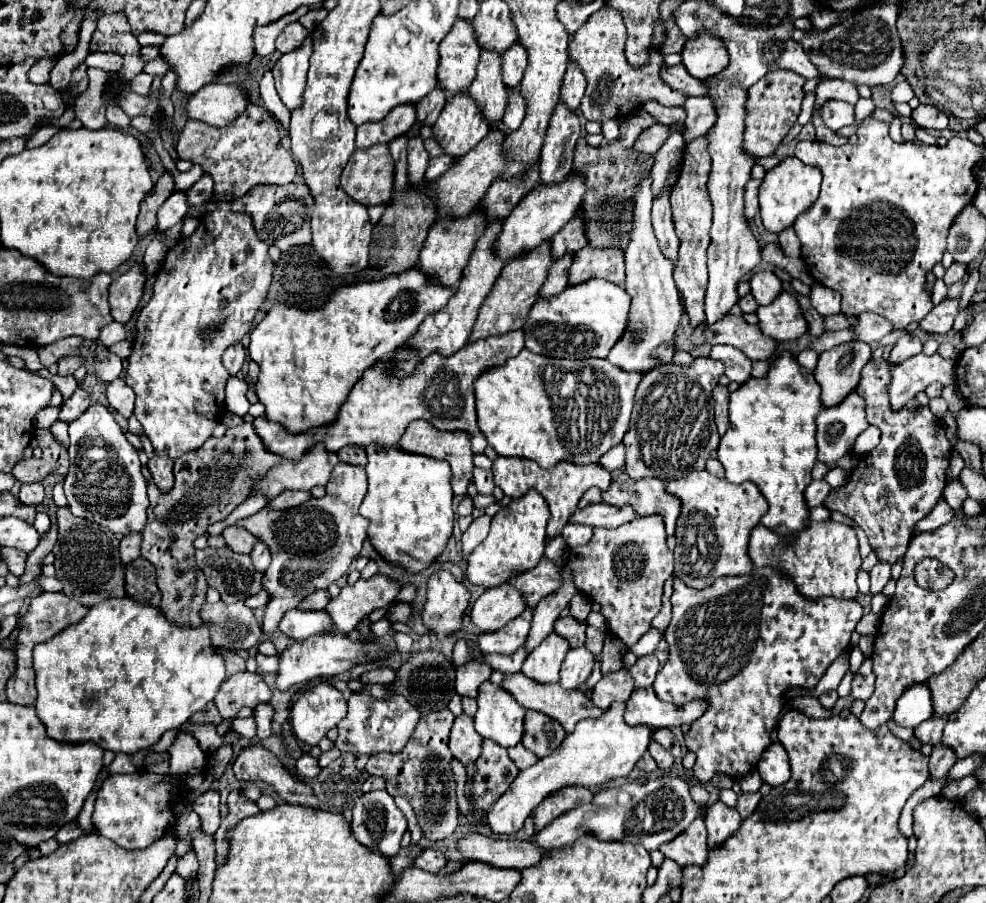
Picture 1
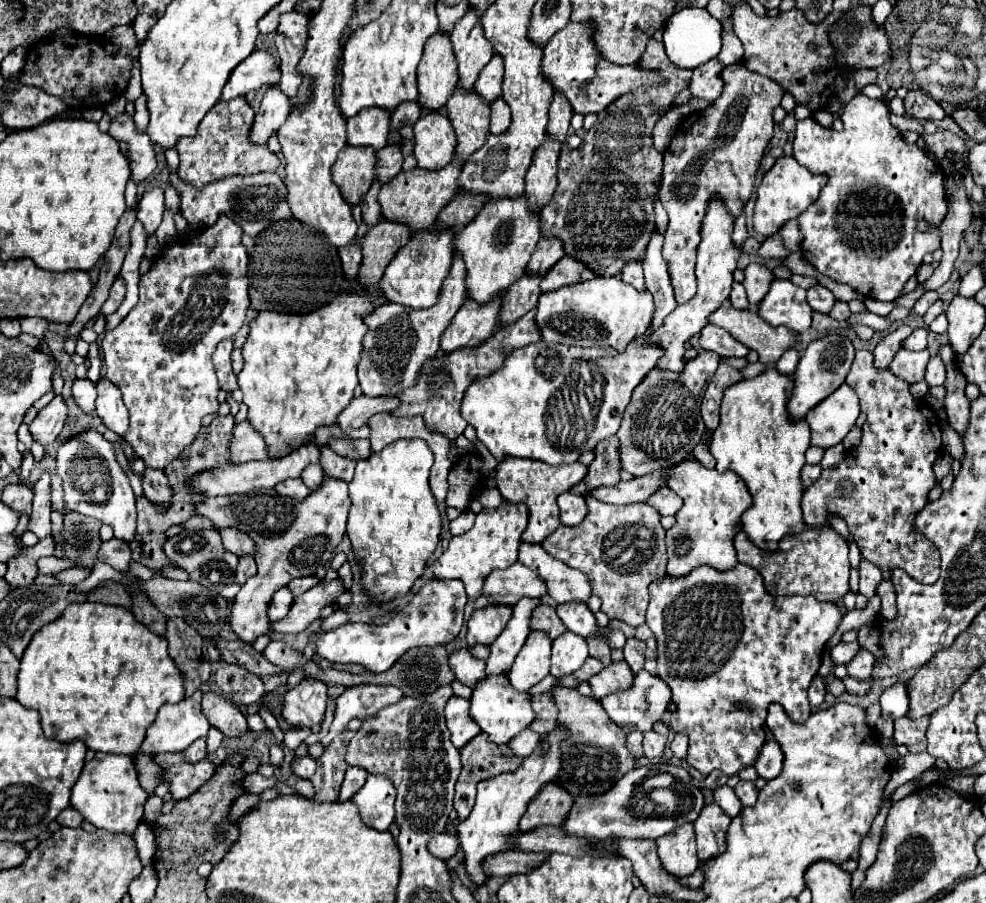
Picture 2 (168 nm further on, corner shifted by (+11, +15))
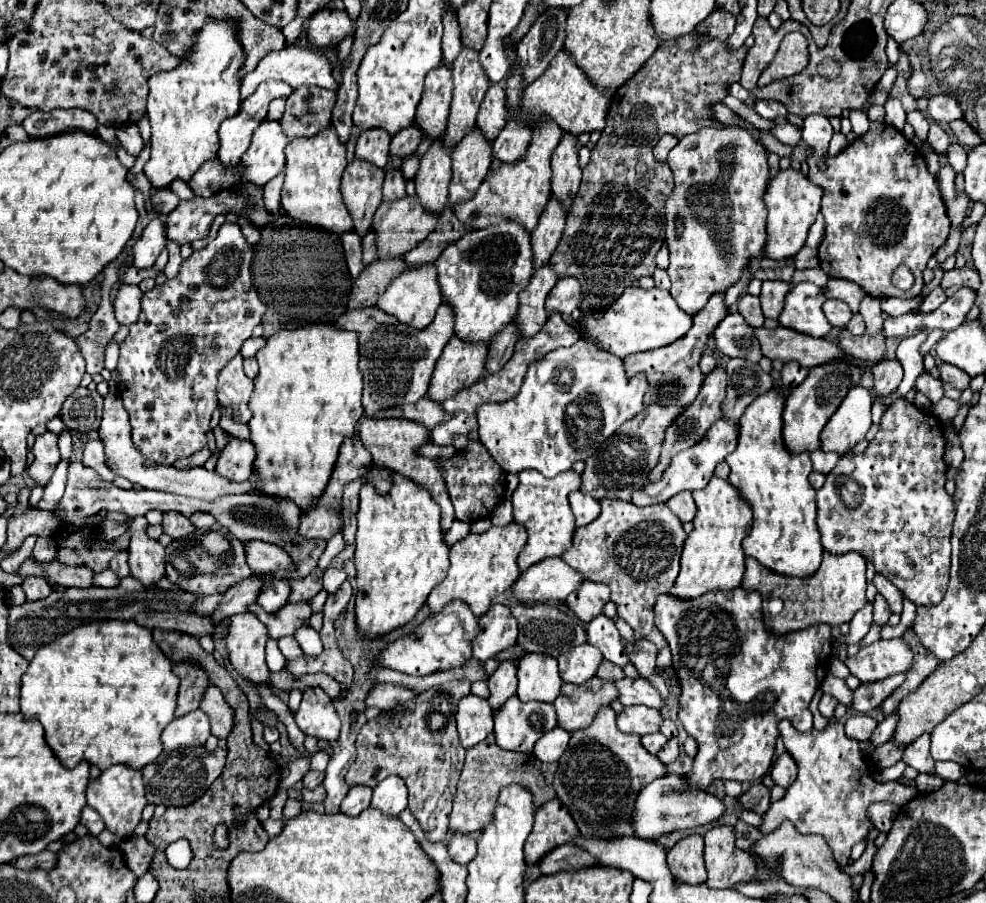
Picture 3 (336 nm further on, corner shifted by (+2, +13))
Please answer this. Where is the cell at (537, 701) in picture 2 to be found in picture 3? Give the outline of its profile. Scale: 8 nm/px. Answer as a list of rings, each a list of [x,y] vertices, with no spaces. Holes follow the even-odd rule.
[[[596,677],[584,683],[584,687],[572,687],[570,683],[564,683],[562,693],[552,705],[556,707],[560,727],[572,733],[586,729],[588,723],[594,721],[598,709],[610,705],[614,699],[618,699],[616,685],[612,681],[602,681]]]

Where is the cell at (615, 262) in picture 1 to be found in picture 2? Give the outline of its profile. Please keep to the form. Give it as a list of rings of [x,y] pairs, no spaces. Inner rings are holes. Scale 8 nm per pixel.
[[[565,255],[543,277],[543,289],[541,291],[545,293],[551,289],[559,289],[563,285],[571,285],[571,283],[581,281],[581,279],[591,279],[591,277],[597,277],[597,275],[591,269],[587,269],[587,265],[583,261]]]

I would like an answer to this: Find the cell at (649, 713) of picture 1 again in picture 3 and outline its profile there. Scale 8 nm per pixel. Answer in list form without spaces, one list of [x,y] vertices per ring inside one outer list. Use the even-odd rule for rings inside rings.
[[[624,707],[624,711],[618,715],[618,729],[622,733],[632,735],[648,735],[656,733],[662,723],[660,711],[652,711],[650,707]]]

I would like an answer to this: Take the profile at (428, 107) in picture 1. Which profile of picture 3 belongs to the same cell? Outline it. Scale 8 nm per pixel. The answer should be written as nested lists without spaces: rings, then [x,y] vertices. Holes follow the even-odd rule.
[[[412,125],[410,131],[400,131],[400,135],[392,137],[390,155],[398,157],[398,159],[410,157],[416,153],[416,147],[420,141],[422,141],[422,131],[416,125]]]

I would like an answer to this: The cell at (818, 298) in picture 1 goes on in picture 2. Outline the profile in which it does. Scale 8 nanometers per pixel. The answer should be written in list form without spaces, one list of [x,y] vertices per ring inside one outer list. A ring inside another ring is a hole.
[[[817,283],[817,285],[807,289],[807,303],[819,313],[829,313],[831,305],[835,303],[835,297],[833,297],[833,293],[829,289],[825,289],[825,287],[821,287]]]

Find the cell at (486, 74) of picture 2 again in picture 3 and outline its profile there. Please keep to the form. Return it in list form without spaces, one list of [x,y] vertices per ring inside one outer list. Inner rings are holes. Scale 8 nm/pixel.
[[[494,83],[486,91],[486,97],[478,111],[478,123],[476,123],[482,135],[486,137],[486,141],[492,143],[500,135],[500,131],[506,125],[506,117],[508,117],[508,109],[506,109],[504,87],[502,83]]]

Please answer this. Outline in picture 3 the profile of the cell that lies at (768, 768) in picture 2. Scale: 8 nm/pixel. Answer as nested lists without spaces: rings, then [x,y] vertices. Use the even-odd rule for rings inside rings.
[[[782,753],[770,775],[772,775],[776,785],[786,789],[786,787],[790,787],[794,783],[794,779],[798,775],[798,765],[796,765],[796,761],[788,753]]]

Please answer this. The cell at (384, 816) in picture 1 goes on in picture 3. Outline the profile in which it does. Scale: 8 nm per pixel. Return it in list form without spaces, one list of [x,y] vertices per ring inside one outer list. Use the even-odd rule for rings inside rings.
[[[392,775],[392,777],[386,777],[382,783],[378,783],[378,787],[374,789],[370,807],[382,811],[384,815],[400,815],[400,811],[408,807],[406,803],[408,803],[408,795],[406,795],[404,781]]]

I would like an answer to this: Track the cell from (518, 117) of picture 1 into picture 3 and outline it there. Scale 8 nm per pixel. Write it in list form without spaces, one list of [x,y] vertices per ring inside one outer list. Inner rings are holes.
[[[508,119],[504,131],[500,131],[496,141],[492,143],[492,155],[502,163],[516,163],[526,155],[530,139],[532,131],[528,131],[528,127],[512,123],[512,119]]]

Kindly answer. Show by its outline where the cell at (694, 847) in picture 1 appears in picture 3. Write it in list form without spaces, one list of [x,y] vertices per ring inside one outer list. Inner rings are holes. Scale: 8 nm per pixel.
[[[690,835],[674,845],[668,853],[668,867],[676,883],[700,885],[706,883],[704,869],[704,841],[700,835]]]

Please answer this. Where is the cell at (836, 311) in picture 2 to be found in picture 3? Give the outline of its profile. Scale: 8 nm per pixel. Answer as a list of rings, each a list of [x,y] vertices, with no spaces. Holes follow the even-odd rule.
[[[860,313],[852,315],[852,319],[850,319],[850,323],[848,323],[846,329],[848,329],[852,335],[864,335],[864,333],[866,333],[866,327],[864,327],[862,315],[860,315]]]

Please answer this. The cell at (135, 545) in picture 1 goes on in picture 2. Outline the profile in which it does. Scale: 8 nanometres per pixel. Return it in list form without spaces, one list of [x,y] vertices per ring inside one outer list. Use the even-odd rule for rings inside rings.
[[[117,537],[105,541],[99,551],[99,561],[107,563],[119,571],[127,571],[129,563],[131,563],[131,549],[129,549],[127,541],[117,539]]]

